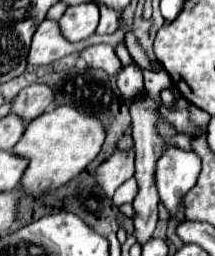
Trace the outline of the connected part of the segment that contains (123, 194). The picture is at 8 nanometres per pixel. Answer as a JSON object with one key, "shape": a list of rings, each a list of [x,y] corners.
{"shape":[[[132,177],[117,192],[115,192],[115,196],[113,196],[113,202],[115,202],[115,206],[121,206],[121,204],[132,203],[135,196],[138,193],[138,184],[135,182],[135,178]]]}

